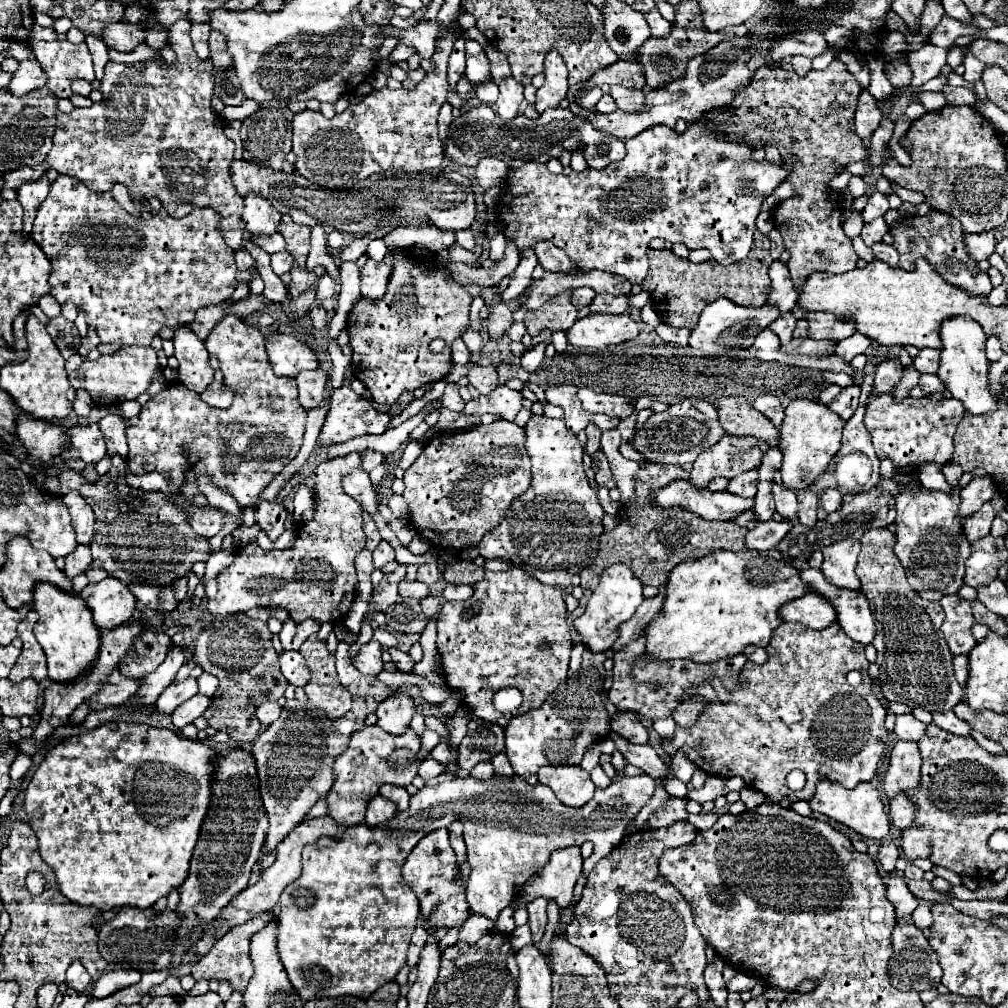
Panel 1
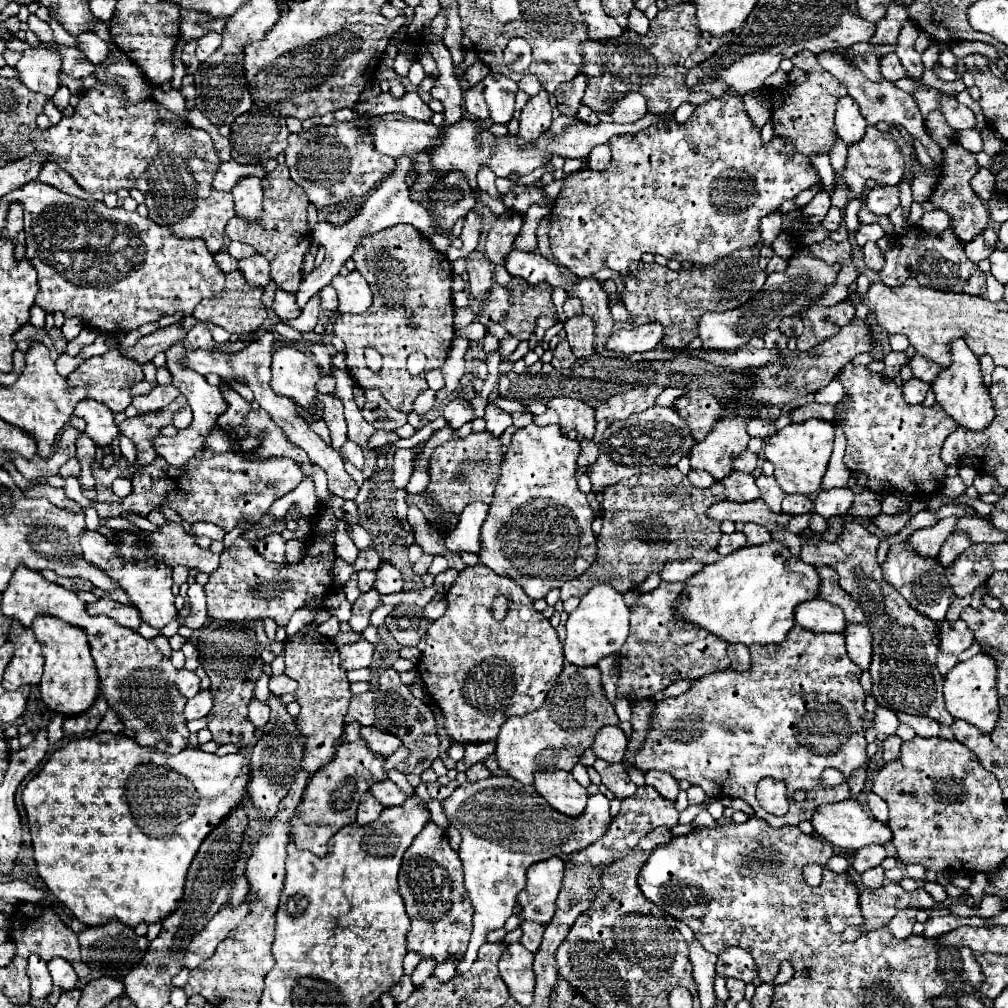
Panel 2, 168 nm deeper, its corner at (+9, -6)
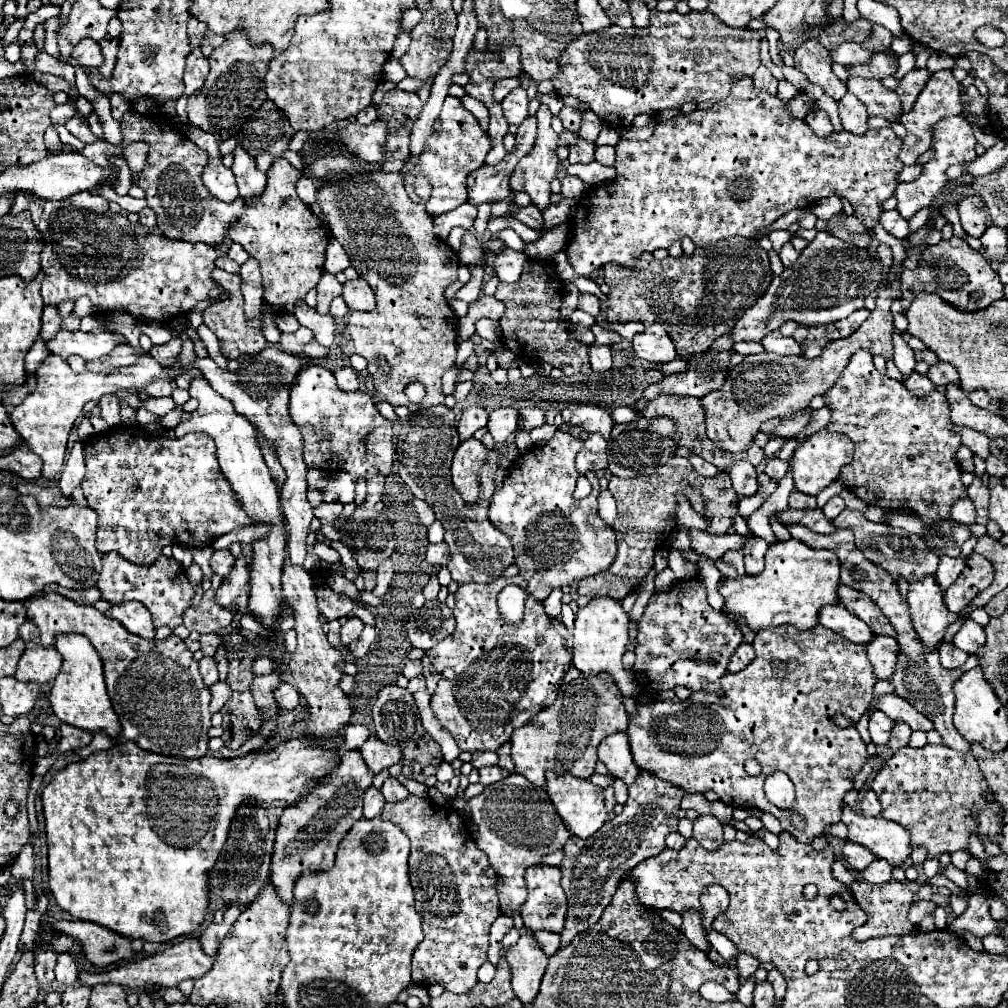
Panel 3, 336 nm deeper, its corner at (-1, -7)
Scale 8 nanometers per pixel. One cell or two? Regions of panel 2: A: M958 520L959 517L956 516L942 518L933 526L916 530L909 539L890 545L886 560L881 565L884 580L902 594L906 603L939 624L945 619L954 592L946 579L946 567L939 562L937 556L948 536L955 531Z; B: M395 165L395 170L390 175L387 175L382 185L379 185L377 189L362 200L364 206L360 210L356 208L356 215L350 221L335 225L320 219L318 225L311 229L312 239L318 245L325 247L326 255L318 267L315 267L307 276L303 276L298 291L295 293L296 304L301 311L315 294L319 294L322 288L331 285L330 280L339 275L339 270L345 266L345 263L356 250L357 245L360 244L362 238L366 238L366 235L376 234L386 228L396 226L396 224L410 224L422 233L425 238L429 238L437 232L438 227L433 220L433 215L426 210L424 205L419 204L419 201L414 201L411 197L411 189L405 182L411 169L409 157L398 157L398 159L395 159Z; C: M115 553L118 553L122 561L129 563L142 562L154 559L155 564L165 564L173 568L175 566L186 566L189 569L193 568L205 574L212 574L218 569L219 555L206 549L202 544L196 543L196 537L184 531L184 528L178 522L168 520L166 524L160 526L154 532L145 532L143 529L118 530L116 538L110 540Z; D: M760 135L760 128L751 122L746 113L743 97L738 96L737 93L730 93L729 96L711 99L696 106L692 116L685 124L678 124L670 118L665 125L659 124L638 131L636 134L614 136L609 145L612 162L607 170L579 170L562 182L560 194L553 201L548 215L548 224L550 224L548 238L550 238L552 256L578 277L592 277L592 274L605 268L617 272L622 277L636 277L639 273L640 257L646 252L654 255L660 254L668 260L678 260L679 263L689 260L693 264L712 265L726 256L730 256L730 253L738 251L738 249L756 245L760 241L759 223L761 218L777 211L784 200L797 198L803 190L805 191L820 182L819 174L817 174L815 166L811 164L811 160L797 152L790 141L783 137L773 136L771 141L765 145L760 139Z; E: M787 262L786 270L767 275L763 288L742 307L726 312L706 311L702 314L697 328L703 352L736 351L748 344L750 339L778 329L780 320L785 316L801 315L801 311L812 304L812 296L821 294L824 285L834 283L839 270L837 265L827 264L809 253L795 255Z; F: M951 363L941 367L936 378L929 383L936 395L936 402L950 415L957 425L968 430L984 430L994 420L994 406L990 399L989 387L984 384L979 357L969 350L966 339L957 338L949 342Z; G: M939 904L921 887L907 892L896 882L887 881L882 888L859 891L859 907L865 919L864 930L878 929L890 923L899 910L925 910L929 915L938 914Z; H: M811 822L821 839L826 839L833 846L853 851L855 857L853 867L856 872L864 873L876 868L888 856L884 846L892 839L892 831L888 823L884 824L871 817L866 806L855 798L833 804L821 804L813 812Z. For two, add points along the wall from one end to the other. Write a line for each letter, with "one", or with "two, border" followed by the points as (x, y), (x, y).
A: two, border (909, 539), (910, 545), (919, 554), (936, 557)
B: one
C: one
D: one
E: one
F: one
G: one
H: two, border (883, 845), (869, 843), (853, 851)

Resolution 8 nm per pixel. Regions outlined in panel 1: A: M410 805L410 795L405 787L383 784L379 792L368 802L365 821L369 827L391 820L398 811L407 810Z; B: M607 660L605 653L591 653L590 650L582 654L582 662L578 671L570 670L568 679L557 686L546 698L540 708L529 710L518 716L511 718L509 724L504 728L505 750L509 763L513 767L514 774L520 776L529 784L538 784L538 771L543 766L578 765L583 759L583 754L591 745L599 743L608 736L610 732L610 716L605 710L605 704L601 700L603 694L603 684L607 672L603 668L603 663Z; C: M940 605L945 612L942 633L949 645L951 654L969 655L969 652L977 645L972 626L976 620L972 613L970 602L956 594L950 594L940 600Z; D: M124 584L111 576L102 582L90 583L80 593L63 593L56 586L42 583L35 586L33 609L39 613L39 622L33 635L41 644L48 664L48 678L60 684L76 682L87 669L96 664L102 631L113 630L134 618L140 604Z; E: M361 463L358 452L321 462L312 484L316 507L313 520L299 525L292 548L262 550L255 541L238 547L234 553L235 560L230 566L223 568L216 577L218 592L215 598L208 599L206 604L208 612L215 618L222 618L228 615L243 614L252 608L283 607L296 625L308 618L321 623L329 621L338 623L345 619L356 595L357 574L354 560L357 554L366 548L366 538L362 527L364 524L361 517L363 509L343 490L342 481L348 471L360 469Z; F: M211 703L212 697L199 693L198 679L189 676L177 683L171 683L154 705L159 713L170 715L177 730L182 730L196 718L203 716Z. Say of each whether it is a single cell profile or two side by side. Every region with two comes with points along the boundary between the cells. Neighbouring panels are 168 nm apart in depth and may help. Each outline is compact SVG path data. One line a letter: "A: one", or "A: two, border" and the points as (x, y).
A: two, border (378, 793), (390, 799), (395, 804), (397, 811)
B: one
C: one
D: two, border (80, 593), (79, 596), (90, 612), (92, 621), (101, 631)
E: one
F: two, border (198, 693), (186, 699), (170, 715)

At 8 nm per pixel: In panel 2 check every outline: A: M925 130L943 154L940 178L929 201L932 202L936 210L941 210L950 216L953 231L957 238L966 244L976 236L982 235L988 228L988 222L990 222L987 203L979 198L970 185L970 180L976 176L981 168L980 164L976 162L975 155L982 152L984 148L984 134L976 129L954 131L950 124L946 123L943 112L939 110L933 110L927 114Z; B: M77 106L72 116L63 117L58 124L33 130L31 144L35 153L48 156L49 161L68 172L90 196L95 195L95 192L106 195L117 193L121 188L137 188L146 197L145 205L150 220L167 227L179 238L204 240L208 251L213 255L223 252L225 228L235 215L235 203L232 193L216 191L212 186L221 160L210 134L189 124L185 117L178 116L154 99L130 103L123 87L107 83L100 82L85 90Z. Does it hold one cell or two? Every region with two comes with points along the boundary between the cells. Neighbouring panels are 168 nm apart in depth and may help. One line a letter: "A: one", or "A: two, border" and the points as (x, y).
A: two, border (956, 131), (954, 135), (957, 141), (974, 155)
B: one

